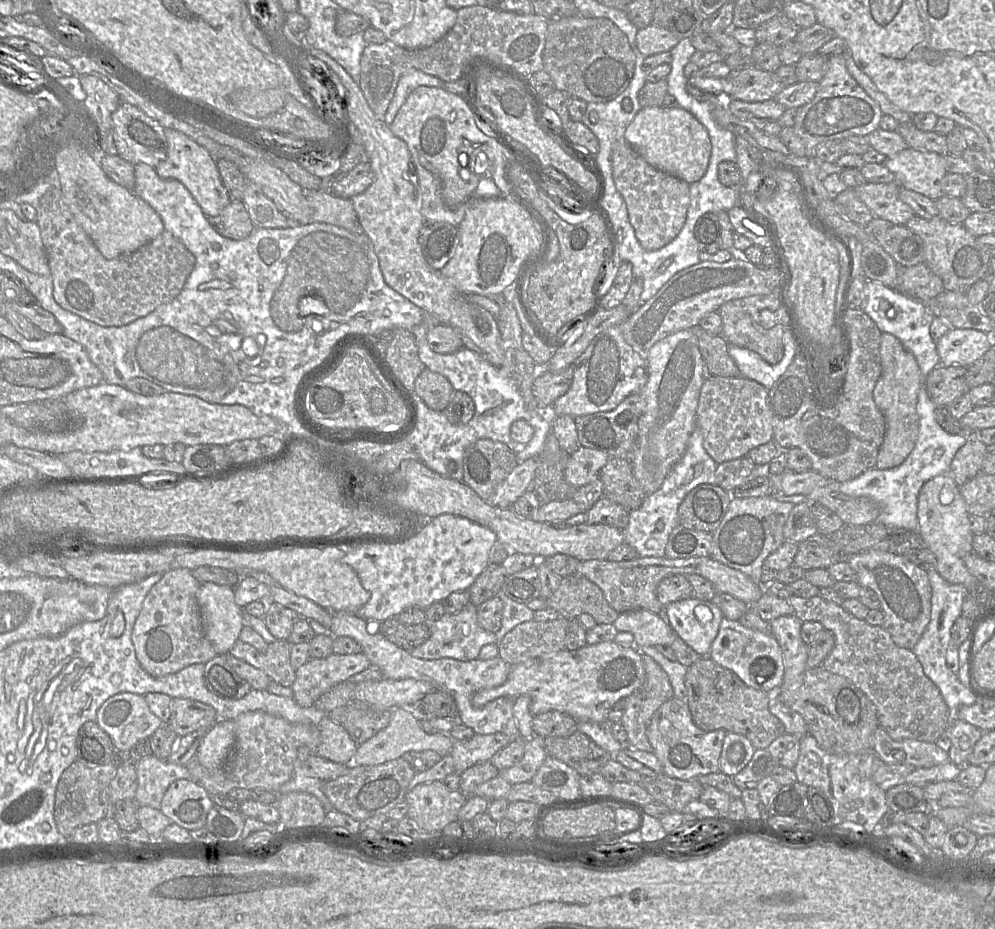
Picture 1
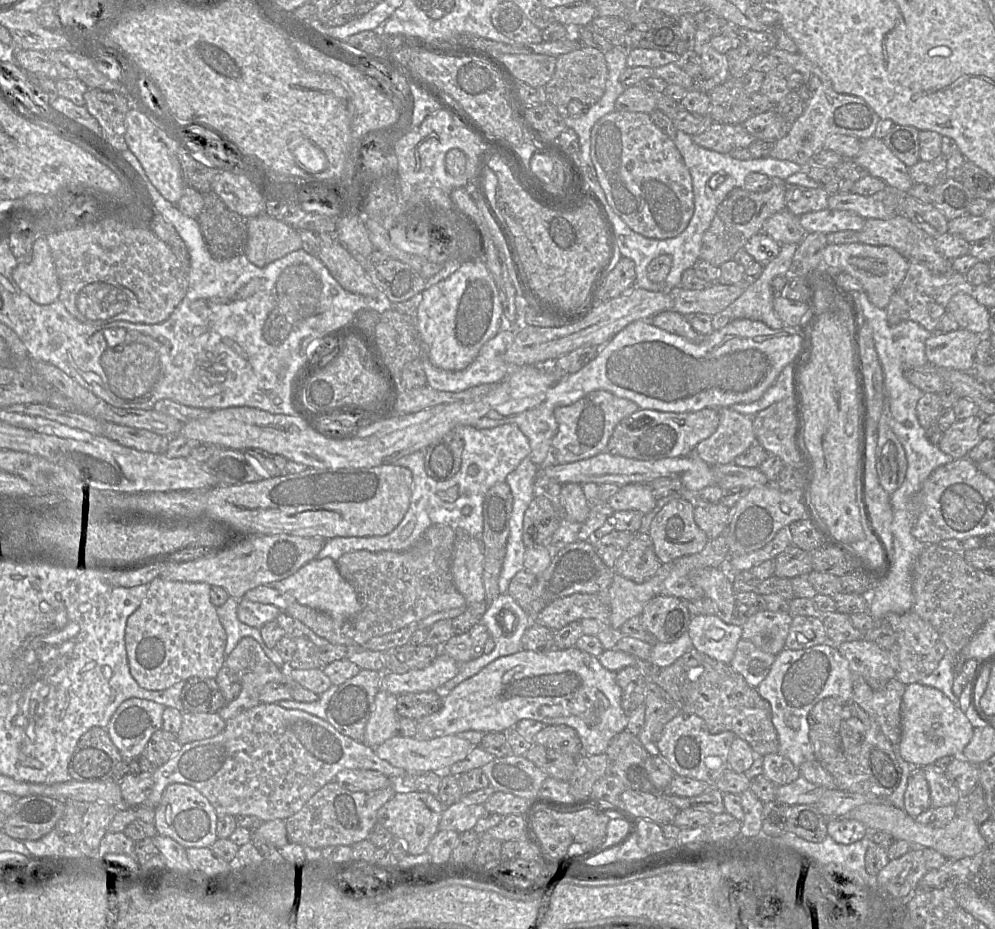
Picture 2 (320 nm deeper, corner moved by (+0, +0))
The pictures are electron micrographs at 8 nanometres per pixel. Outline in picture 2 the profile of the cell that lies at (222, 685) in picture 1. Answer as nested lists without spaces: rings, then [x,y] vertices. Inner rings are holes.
[[[190,677],[180,694],[183,712],[213,713],[226,705],[215,678]]]

